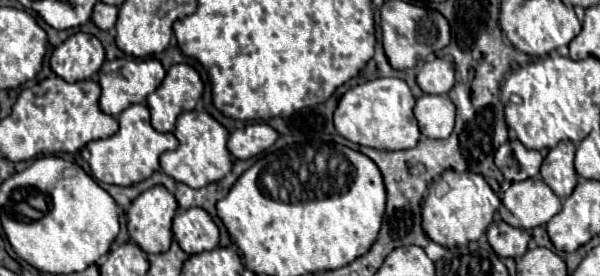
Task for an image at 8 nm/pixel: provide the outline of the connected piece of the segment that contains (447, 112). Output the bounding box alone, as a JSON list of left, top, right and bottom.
[415,94,455,138]

